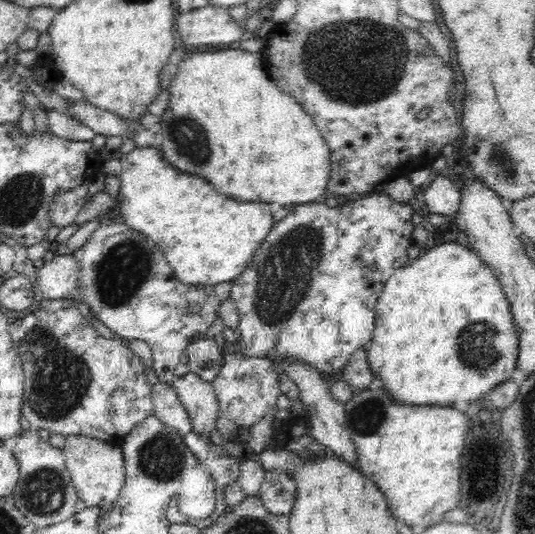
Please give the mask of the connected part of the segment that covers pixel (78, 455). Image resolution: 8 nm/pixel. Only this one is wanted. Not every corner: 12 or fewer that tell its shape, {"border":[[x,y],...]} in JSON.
{"border":[[66,437],[62,451],[86,507],[107,507],[125,482],[122,446]]}

